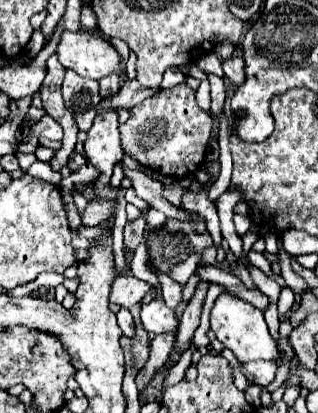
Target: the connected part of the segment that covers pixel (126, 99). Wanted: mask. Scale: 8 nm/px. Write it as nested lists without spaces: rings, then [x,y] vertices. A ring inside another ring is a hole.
[[[131,79],[131,81],[127,81],[127,83],[123,85],[123,89],[121,89],[117,95],[113,95],[113,97],[101,101],[99,107],[97,107],[97,111],[103,111],[103,107],[115,107],[115,111],[121,109],[121,107],[131,109],[135,103],[141,103],[146,97],[151,97],[155,93],[159,93],[159,89],[141,87],[140,83],[137,83],[135,79]]]

